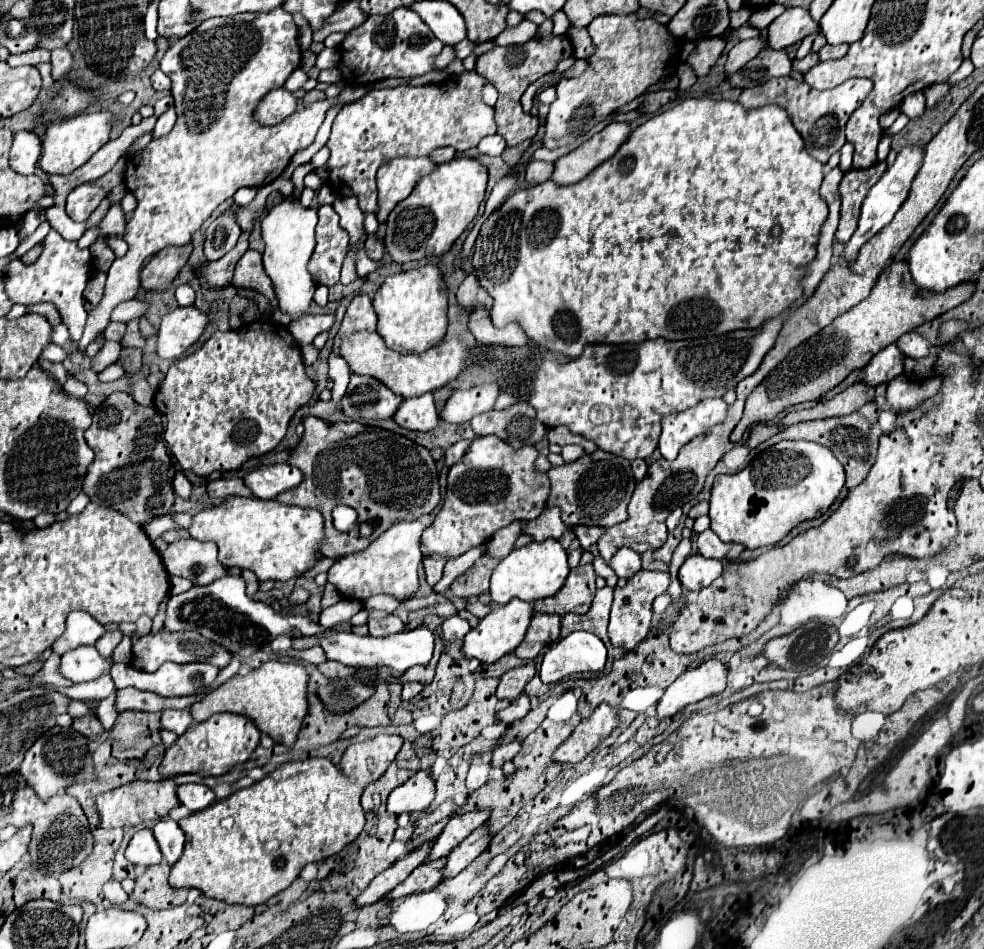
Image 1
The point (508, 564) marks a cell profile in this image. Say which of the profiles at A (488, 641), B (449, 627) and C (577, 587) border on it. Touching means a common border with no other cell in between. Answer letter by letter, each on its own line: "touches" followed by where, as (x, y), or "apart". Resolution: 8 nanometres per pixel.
A: touches (514, 598)
B: apart
C: touches (556, 592)

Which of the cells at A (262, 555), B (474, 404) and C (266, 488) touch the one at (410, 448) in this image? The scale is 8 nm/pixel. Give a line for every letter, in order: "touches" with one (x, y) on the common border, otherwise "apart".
A: touches (309, 508)
B: apart
C: touches (297, 485)

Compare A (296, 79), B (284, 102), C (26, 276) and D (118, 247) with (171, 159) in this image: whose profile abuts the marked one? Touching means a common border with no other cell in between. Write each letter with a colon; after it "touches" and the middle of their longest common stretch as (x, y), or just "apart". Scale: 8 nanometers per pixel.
A: touches (289, 75)
B: touches (278, 122)
C: touches (84, 327)
D: touches (127, 248)

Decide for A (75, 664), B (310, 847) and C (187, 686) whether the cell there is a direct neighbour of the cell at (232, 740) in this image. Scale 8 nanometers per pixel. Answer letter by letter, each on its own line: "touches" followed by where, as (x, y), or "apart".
A: apart
B: apart
C: apart

